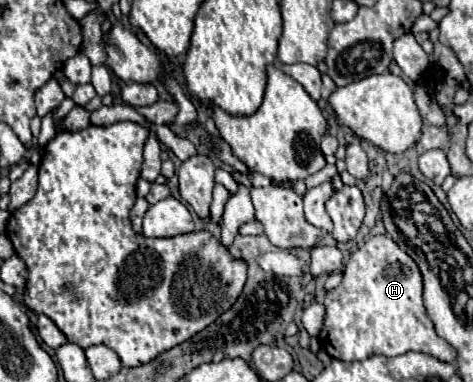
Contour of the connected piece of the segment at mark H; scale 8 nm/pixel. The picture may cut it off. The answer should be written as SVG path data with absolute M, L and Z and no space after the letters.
M373 236L351 254L341 284L327 292L327 314L319 342L331 358L343 362L365 360L373 354L399 356L411 350L453 362L453 348L435 334L421 294L423 284L417 264L389 236Z

